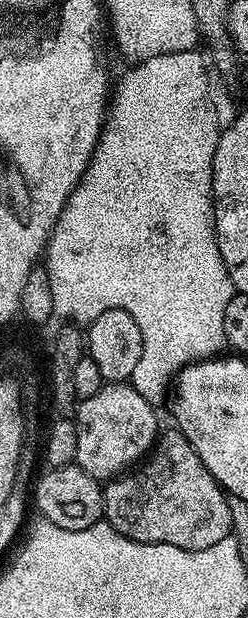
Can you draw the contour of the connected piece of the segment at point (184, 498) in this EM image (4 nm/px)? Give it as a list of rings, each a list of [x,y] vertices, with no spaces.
[[[178,431],[165,433],[166,432],[156,440],[149,456],[142,462],[142,464],[103,485],[103,516],[121,535],[125,535],[129,539],[140,541],[141,543],[169,543],[173,547],[181,547],[182,549],[204,549],[205,547],[213,547],[213,543],[221,543],[221,539],[232,536],[231,516],[229,515],[229,503],[227,502],[227,497],[223,490],[219,488],[218,481],[215,481],[213,475],[203,466],[201,459],[193,451],[191,444],[185,439],[185,435]]]

